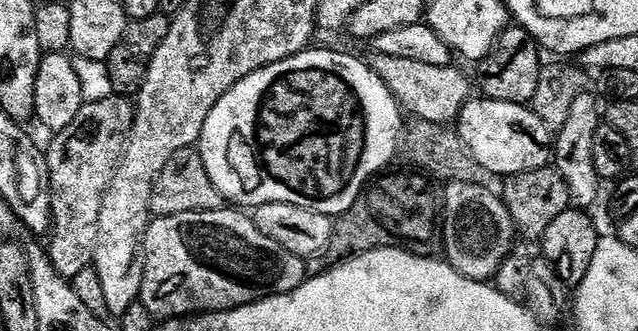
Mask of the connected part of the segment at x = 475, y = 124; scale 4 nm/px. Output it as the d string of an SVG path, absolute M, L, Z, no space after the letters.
M474 96L459 110L456 117L458 138L462 141L461 149L482 165L488 172L503 176L523 174L538 170L547 165L546 154L542 146L526 130L521 130L514 123L511 107L504 102L491 98Z

